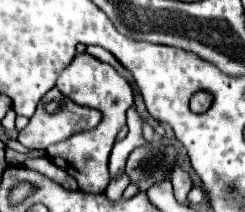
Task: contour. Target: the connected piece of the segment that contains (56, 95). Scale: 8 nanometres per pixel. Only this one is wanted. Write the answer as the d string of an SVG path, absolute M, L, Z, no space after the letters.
M52 88L46 96L42 96L42 100L40 100L34 116L30 118L28 126L18 132L18 142L24 144L24 146L28 146L28 148L44 150L50 144L56 144L56 142L62 142L62 140L70 138L72 134L96 128L102 122L102 112L94 110L94 120L90 120L90 118L92 118L92 110L90 108L82 108L82 106L74 104L70 98L66 98L64 94L60 94L58 88Z

